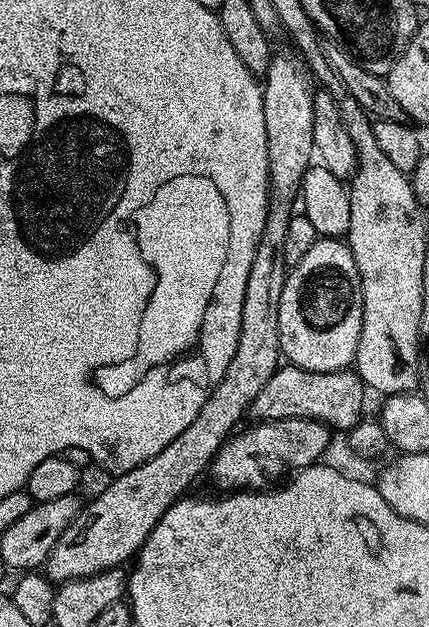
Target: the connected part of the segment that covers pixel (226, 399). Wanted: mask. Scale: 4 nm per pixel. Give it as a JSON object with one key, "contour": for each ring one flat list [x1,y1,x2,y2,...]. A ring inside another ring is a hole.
{"contour":[[278,48,274,52,269,61,269,70,263,74,263,127,267,127,269,156,269,211,257,254,247,275,247,291,243,291,243,319,235,355,223,379,207,403,203,403,195,423,191,423,183,435,171,439,171,443,159,451,159,455,147,459,147,463,126,473,116,474,110,480,113,482,90,505,88,502,82,508,71,527,59,535,59,543,55,543,43,566,45,576,54,583,94,577,96,573,124,566,125,560,128,562,136,558,155,523,159,523,161,516,190,492,189,484,204,469,206,472,210,468,213,456,242,424,240,421,246,420,255,395,263,391,263,383,267,383,267,379,271,379,279,367,283,354,277,320,279,299,283,299,287,276,283,242,287,239,287,223,291,223,295,215,303,175,315,157,315,81,301,53,296,48,288,48]]}

